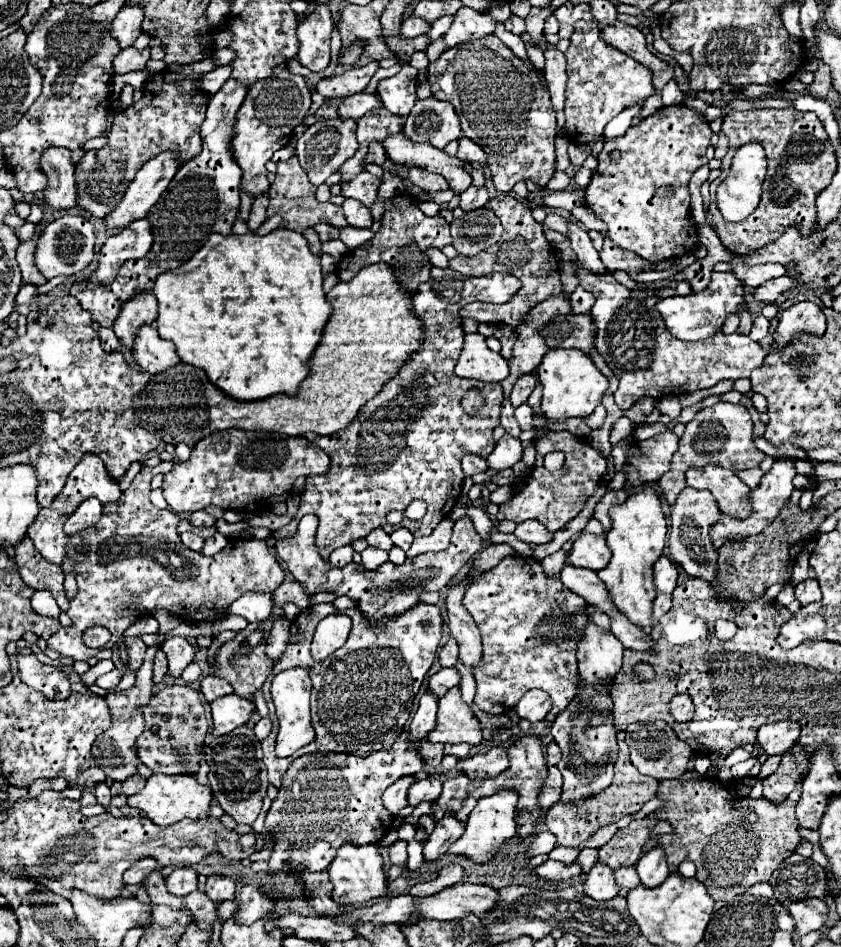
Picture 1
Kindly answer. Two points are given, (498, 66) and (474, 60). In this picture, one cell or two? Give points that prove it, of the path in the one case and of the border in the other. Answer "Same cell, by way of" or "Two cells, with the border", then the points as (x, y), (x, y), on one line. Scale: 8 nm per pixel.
Same cell, by way of (487, 65)

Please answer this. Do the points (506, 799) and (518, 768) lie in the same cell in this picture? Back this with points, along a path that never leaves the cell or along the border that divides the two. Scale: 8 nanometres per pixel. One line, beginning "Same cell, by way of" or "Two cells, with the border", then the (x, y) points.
Two cells, with the border (466, 823), (469, 814), (475, 809), (479, 798), (495, 793), (498, 789), (511, 789), (518, 792), (517, 812)

